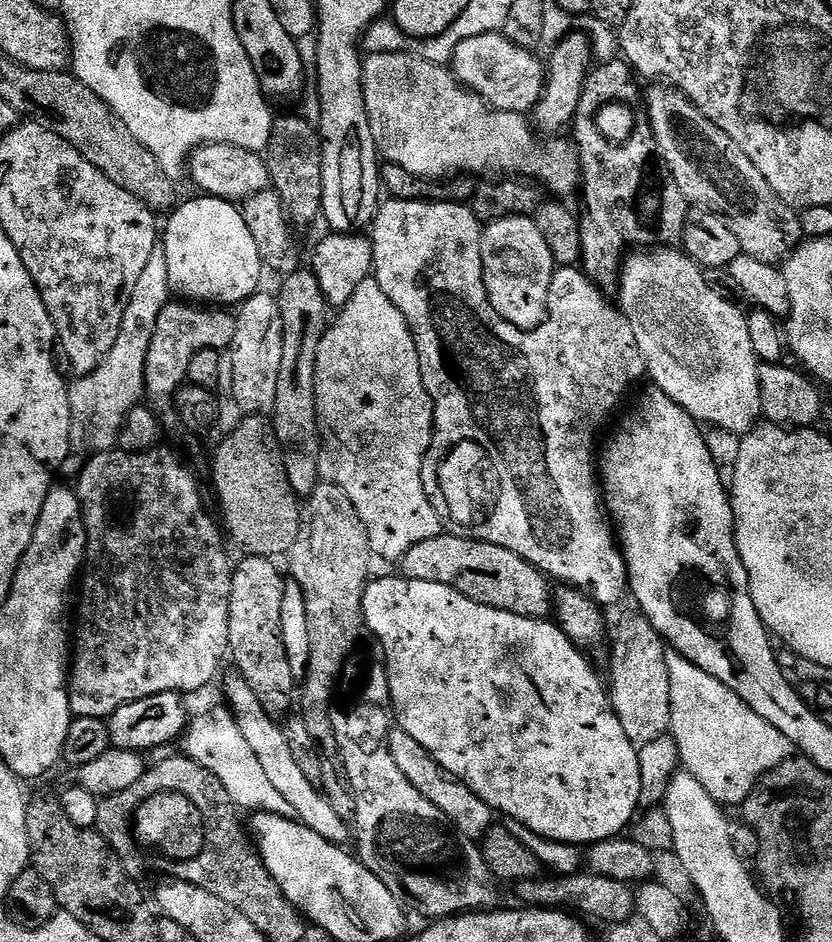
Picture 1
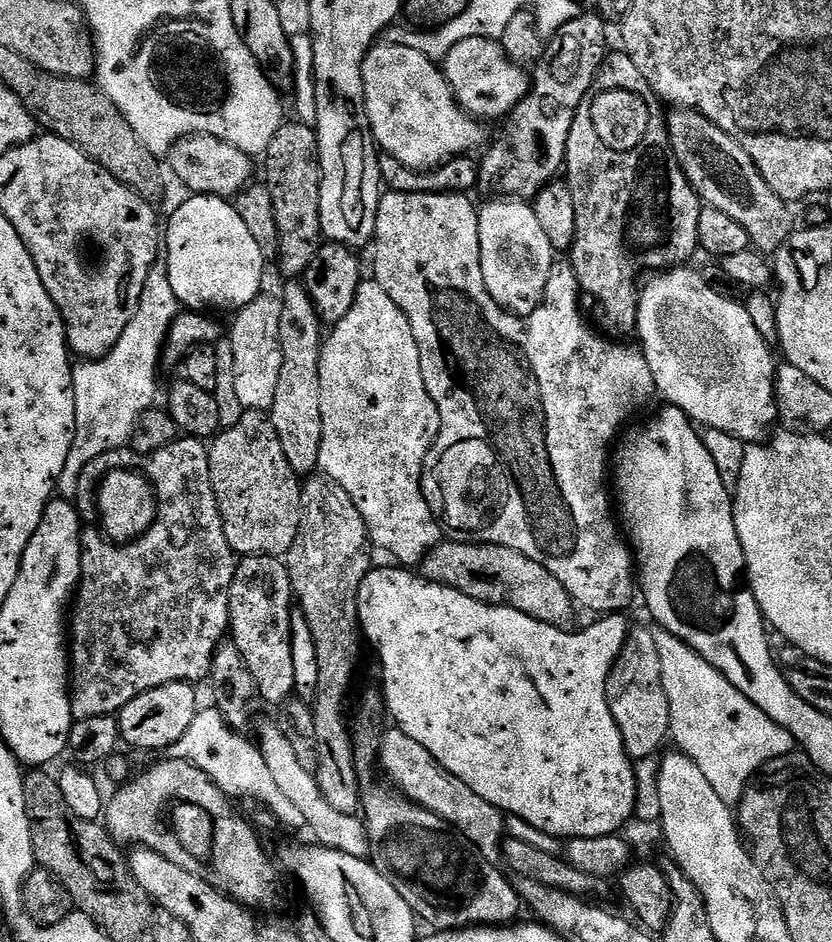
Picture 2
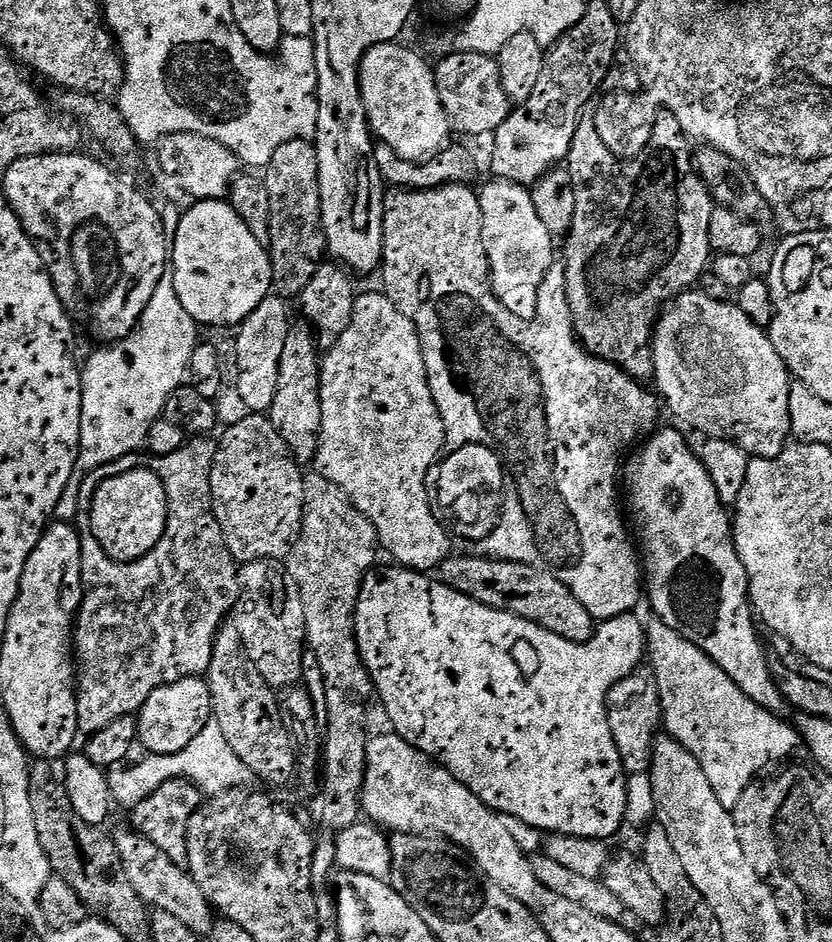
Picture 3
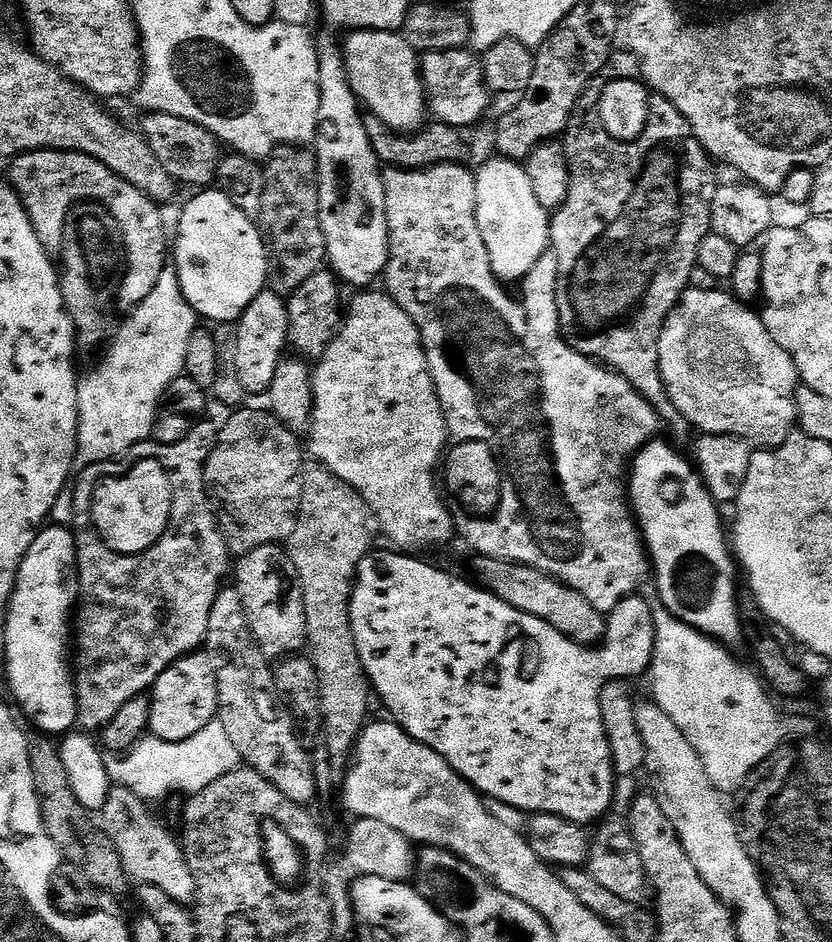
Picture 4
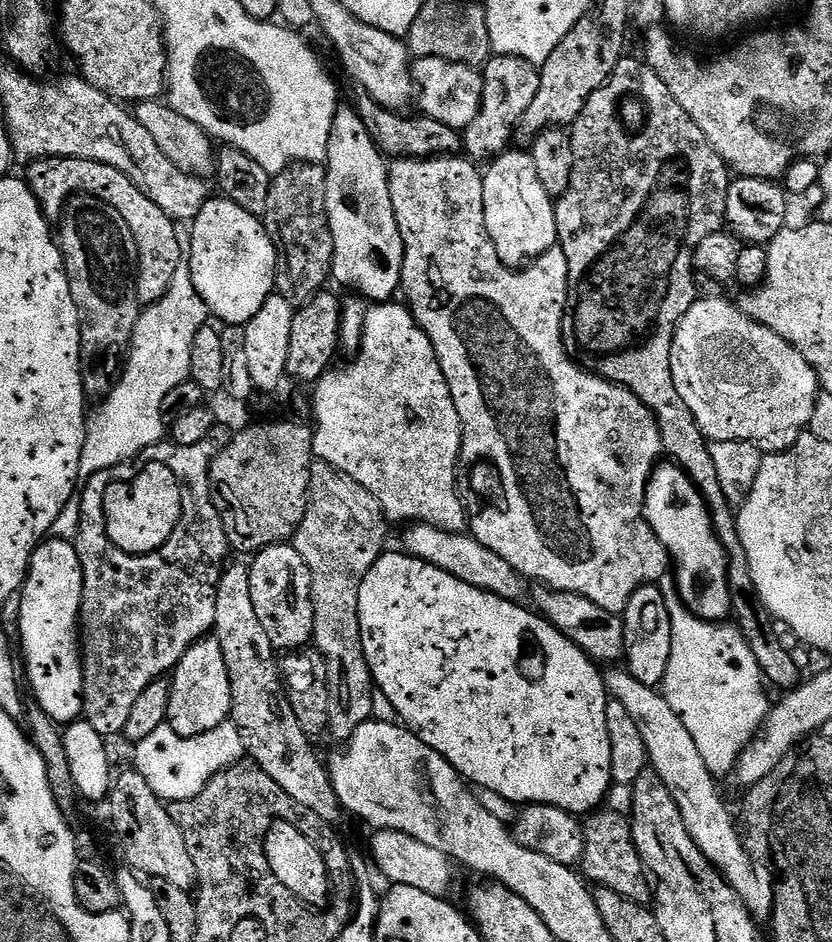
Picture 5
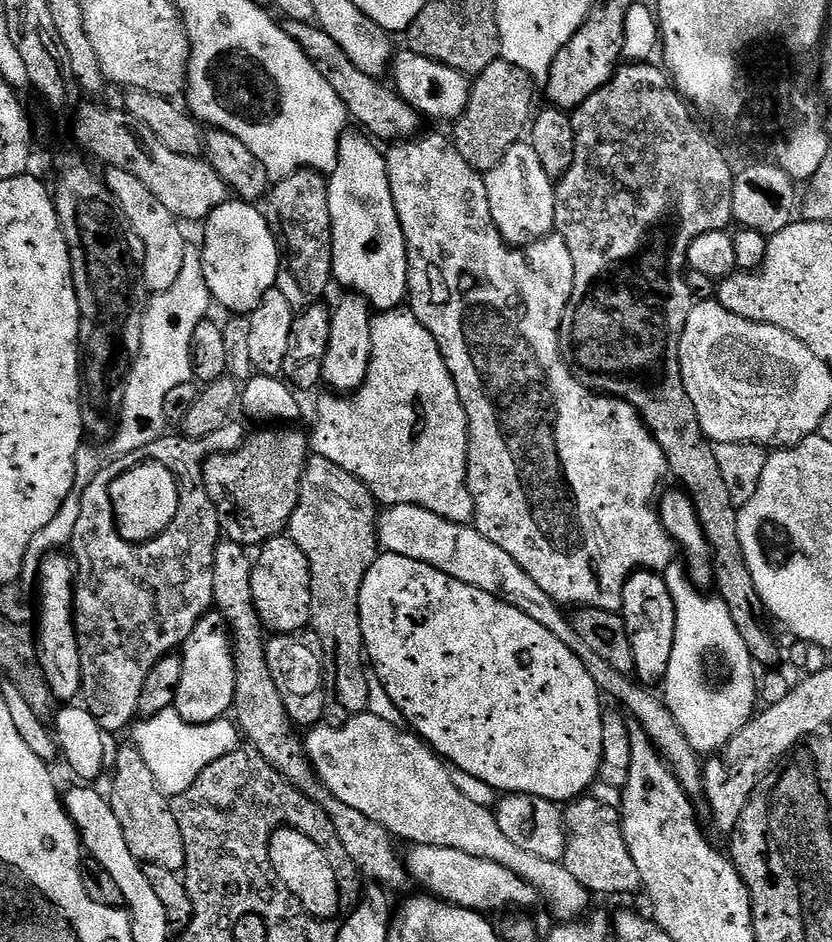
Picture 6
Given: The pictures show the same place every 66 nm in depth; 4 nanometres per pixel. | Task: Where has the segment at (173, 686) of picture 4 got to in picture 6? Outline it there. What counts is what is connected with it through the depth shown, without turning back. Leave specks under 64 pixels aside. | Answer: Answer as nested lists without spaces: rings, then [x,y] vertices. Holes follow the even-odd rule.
[[[215,615],[201,618],[196,631],[183,645],[184,674],[175,687],[175,711],[181,718],[191,724],[209,724],[223,720],[233,711],[237,689],[237,653],[234,651],[234,640],[229,635],[227,623],[216,624]]]

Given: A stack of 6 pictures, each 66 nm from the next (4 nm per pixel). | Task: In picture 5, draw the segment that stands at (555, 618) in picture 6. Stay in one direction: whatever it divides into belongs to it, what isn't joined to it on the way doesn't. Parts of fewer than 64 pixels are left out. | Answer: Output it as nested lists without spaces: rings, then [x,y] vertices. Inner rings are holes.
[[[419,522],[409,523],[405,528],[408,529],[404,532],[402,548],[408,555],[417,556],[428,564],[446,570],[446,574],[470,586],[492,592],[495,596],[501,596],[503,600],[520,602],[525,599],[523,597],[525,577],[516,572],[514,566],[510,566],[510,562],[506,562],[503,554],[482,546],[482,542],[475,540],[471,534],[444,532],[441,528]],[[608,666],[603,669],[603,674],[604,686],[608,690],[609,697],[622,702],[622,706],[626,706],[626,714],[630,714],[630,718],[634,718],[634,726],[638,726],[638,734],[642,734],[642,742],[646,742],[651,771],[655,772],[656,776],[666,786],[666,790],[670,790],[670,794],[682,814],[682,822],[686,822],[686,830],[692,841],[698,846],[698,850],[702,850],[702,854],[711,862],[712,867],[716,868],[729,886],[739,894],[753,920],[757,922],[771,921],[774,881],[767,867],[758,867],[757,861],[753,860],[752,856],[744,849],[737,821],[736,824],[732,821],[732,816],[728,813],[728,808],[724,805],[719,790],[716,789],[717,777],[712,775],[712,771],[708,769],[706,762],[702,762],[702,754],[698,754],[698,746],[694,746],[694,738],[690,738],[690,730],[682,722],[682,718],[678,718],[678,714],[674,714],[674,706],[670,706],[670,702],[665,698],[663,691],[656,689],[655,692],[648,685],[651,683],[645,682],[639,676],[632,675],[627,667]]]

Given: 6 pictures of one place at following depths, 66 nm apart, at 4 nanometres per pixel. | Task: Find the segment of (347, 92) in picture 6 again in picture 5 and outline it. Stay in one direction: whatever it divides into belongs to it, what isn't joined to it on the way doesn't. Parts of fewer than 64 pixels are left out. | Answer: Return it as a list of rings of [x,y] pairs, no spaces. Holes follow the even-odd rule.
[[[360,94],[354,107],[366,130],[370,130],[370,138],[374,138],[378,150],[392,160],[422,160],[429,156],[454,156],[464,152],[461,133],[442,122],[431,120],[429,116],[420,114],[417,120],[407,120],[399,116],[399,111],[384,107],[367,94]]]

